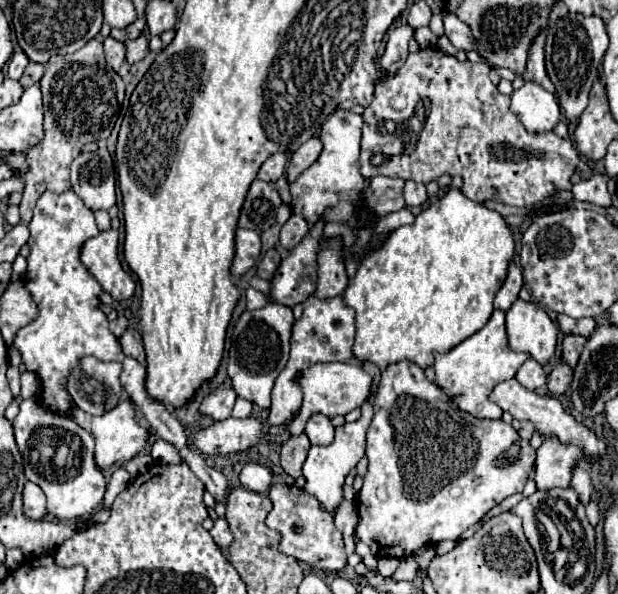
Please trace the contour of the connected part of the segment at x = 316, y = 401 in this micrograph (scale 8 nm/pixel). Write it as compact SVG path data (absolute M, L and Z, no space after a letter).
M359 362L353 364L315 364L311 368L307 368L305 372L301 372L299 376L299 384L303 386L303 406L301 406L301 414L293 420L289 432L293 436L299 436L305 428L305 422L311 414L325 414L325 416L335 416L335 414L347 414L355 408L361 408L361 404L371 396L371 388L373 388L373 378L359 366Z

